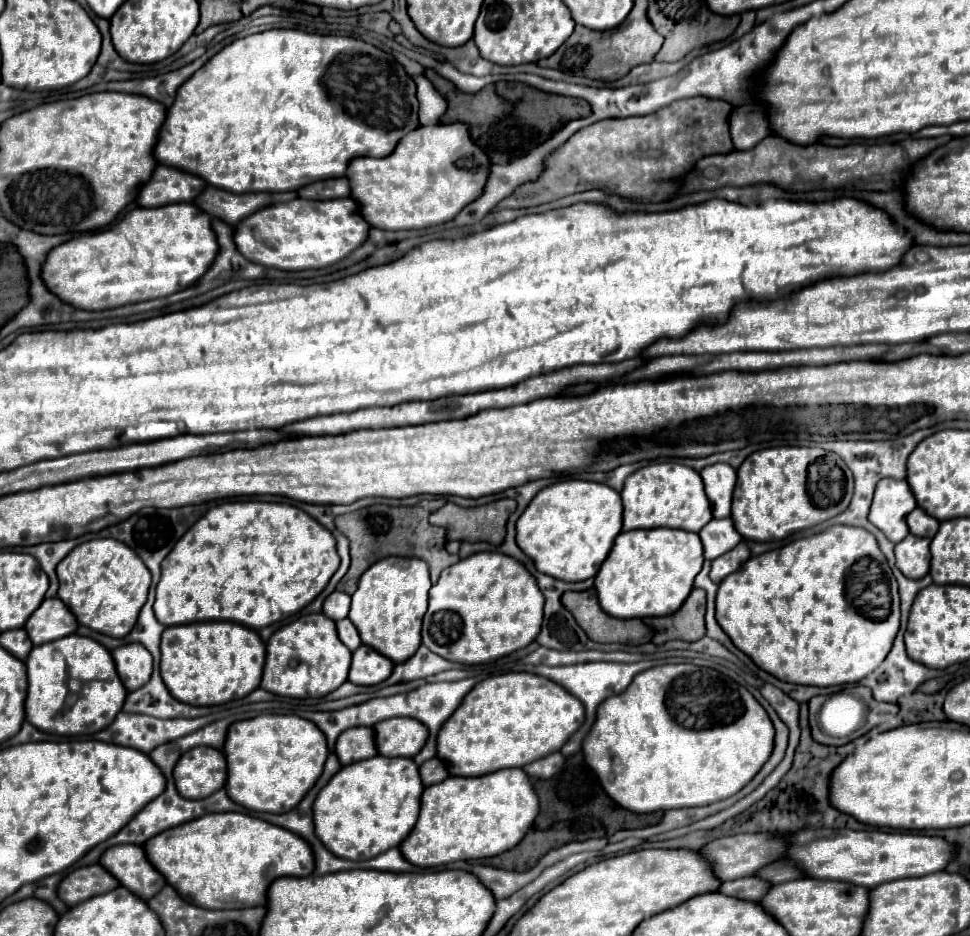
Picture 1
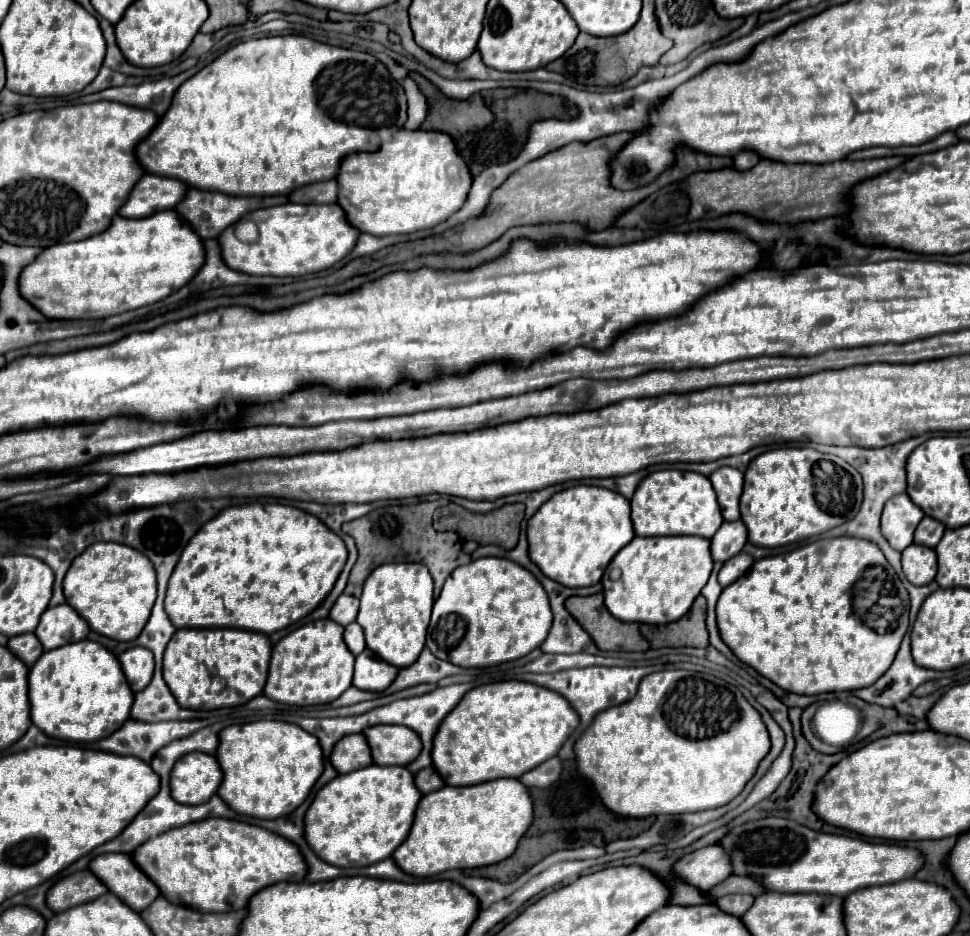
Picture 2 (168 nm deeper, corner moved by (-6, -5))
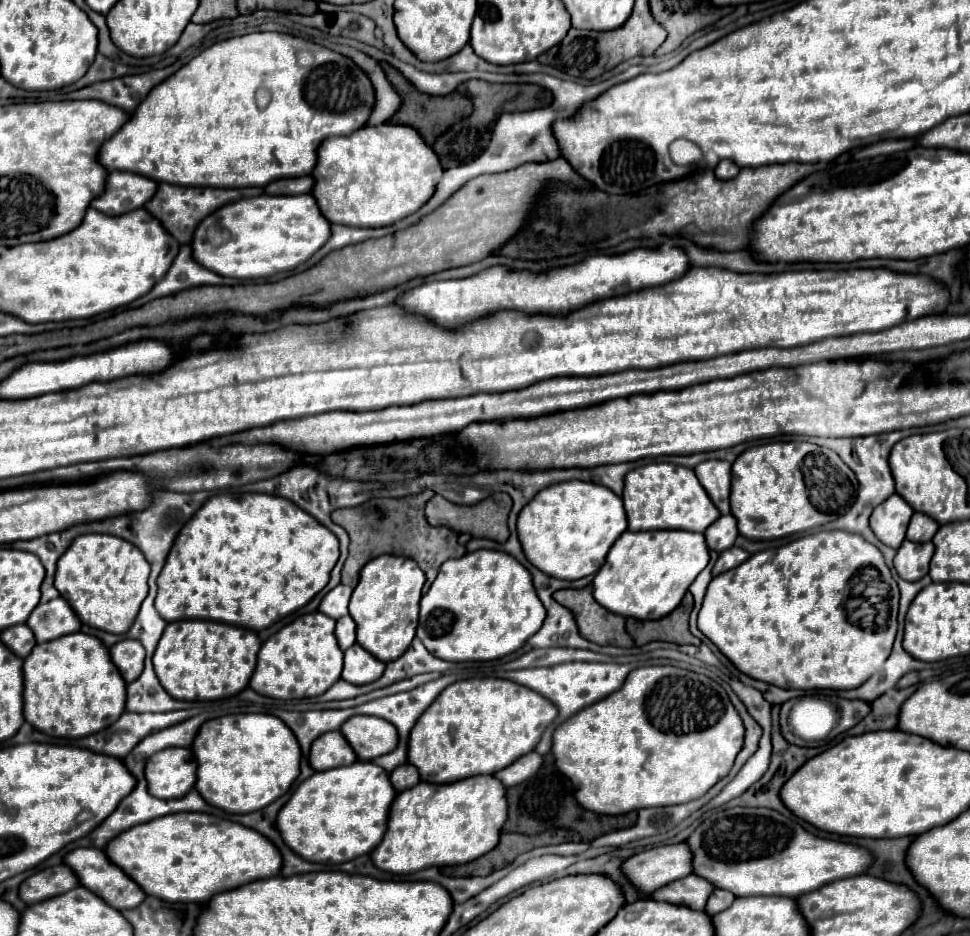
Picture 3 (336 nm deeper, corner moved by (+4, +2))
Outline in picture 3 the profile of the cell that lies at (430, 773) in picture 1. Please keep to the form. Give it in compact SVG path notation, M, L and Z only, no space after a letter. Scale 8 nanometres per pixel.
M401 764L401 766L397 766L397 770L391 772L391 782L393 782L395 790L401 792L401 790L407 790L409 786L419 784L421 778L413 764Z

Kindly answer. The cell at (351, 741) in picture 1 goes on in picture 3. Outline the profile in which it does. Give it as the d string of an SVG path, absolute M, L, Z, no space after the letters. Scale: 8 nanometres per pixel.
M333 730L329 734L321 734L317 742L311 746L309 754L309 764L321 772L321 770L331 770L339 766L349 766L357 760L353 748L345 740L345 736L339 730Z

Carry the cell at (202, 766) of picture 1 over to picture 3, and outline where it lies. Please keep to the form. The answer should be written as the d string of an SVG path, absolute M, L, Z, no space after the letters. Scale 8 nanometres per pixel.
M165 748L153 754L145 766L149 794L157 798L181 798L181 794L193 790L193 774L197 774L197 766L193 766L193 754L189 754L189 748Z

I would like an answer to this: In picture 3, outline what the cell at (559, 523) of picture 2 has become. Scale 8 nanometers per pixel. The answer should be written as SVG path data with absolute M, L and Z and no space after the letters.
M559 482L543 488L519 514L517 532L525 556L541 572L561 578L579 580L595 574L613 546L627 530L627 516L621 498L607 486L593 482Z

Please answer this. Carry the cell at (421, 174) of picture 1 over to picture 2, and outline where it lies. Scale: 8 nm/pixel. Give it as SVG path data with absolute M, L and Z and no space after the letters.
M399 129L375 153L343 157L339 173L339 199L347 221L361 233L401 235L435 227L445 221L467 197L471 173L445 133Z

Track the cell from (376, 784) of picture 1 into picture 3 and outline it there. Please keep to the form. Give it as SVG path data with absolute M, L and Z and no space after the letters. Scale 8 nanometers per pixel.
M353 762L351 766L331 768L325 772L315 772L311 778L301 782L291 794L289 802L281 808L277 816L277 830L289 848L293 848L301 858L321 864L343 864L357 856L369 854L381 834L385 834L385 818L389 818L389 802L397 796L393 784L389 784L389 772L373 762Z

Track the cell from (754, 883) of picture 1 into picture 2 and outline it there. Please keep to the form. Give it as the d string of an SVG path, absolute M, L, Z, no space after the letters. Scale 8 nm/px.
M727 895L727 897L721 897L715 905L725 913L741 917L753 905L753 897L751 895Z

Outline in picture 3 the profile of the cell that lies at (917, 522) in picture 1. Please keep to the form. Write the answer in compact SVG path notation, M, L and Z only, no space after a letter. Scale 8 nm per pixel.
M913 514L911 516L911 524L907 528L907 540L913 540L913 542L927 542L935 536L939 524L929 518L927 514Z

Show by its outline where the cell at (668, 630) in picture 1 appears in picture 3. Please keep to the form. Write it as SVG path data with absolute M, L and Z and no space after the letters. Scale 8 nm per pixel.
M687 596L681 606L677 606L669 616L661 620L635 620L627 618L627 632L631 638L641 646L651 640L667 640L675 644L695 644L699 646L701 640L689 632L689 612L691 612L691 598Z

